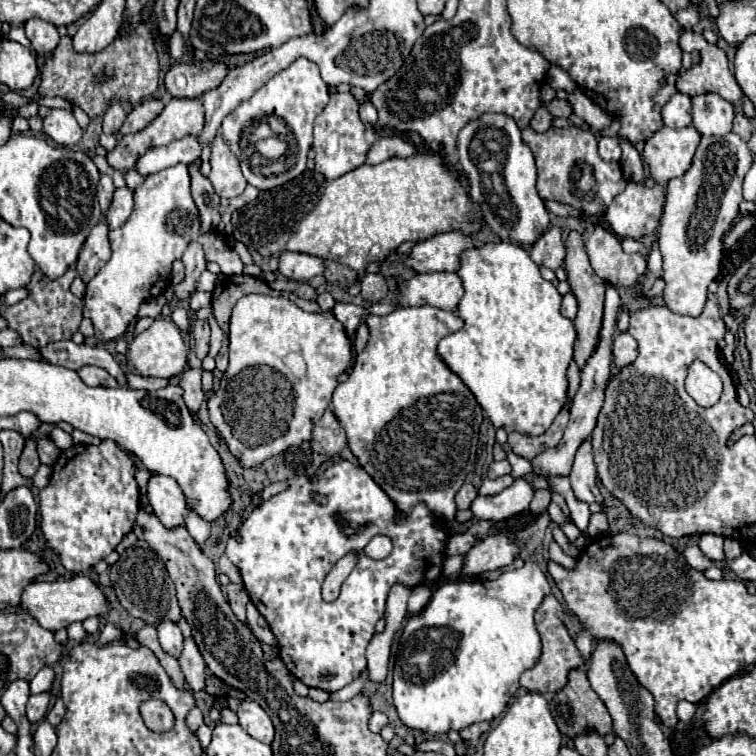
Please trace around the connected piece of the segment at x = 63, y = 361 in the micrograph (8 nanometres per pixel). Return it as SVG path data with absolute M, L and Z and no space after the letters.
M56 341L56 343L46 345L40 351L48 359L48 363L62 365L62 367L74 369L74 371L78 371L84 365L98 365L98 367L106 369L118 381L120 387L128 387L126 373L104 347L76 345L74 341Z

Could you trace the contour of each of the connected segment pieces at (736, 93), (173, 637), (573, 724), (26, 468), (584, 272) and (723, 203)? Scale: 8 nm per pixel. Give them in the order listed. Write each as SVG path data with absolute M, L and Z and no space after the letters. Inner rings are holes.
M684 31L680 35L680 48L682 51L690 54L694 51L700 53L700 61L692 63L692 67L688 69L682 69L678 75L676 75L676 89L684 95L700 95L700 93L706 93L706 91L714 91L718 95L722 95L726 101L734 103L734 105L740 105L740 87L734 79L734 75L730 73L728 69L728 59L726 59L726 53L722 49L718 49L716 45L708 45L700 33L694 33L694 31Z
M162 621L158 625L158 637L160 637L160 645L162 649L172 655L172 657L180 657L182 653L182 631L174 621Z
M574 669L568 677L568 685L554 695L552 703L550 703L550 711L552 711L552 717L560 729L562 735L574 739L578 737L580 733L588 733L588 729L596 729L596 733L600 733L602 737L604 735L616 735L614 733L614 727L612 727L612 719L610 719L610 713L606 711L602 699L592 691L590 683L588 683L588 677L586 677L586 669Z
M28 437L26 447L22 451L22 457L20 457L20 463L18 463L20 475L22 477L34 477L38 467L40 467L40 461L38 461L38 453L36 453L36 443L32 437Z
M570 231L566 237L566 273L568 273L568 283L572 287L572 293L578 299L578 315L574 319L576 333L578 333L576 347L574 347L574 361L576 361L578 369L584 369L584 361L588 361L588 357L592 357L592 353L596 351L596 345L600 343L600 321L604 317L606 283L590 267L590 261L588 261L584 243L582 243L582 235L578 231Z
M736 133L702 137L694 163L684 177L666 185L664 215L660 219L660 253L664 257L664 303L674 313L698 317L706 305L708 285L720 273L722 239L738 217L742 181L752 167L752 153Z

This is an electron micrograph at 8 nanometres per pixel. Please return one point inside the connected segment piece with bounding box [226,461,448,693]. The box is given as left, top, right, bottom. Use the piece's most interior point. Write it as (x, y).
(286, 547)

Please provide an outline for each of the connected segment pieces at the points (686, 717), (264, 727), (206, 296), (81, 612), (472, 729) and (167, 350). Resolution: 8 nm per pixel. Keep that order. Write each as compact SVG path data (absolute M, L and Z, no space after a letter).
M680 701L678 703L678 719L688 723L696 713L696 705L694 703L688 703L688 701Z
M246 699L240 707L238 707L238 723L240 727L252 735L254 739L262 741L262 743L272 743L274 739L274 727L272 727L272 721L268 717L268 713L258 705L258 703L252 703L250 699Z
M195 291L189 300L189 306L192 311L197 311L203 307L210 306L212 303L211 292Z
M74 575L68 581L36 581L28 585L22 593L22 607L38 619L38 623L48 631L66 629L74 621L84 621L88 617L100 617L110 611L110 601L106 593L88 577L88 575Z
M482 721L482 723L474 723L474 725L464 727L464 729L460 731L460 735L462 735L462 739L464 739L466 743L476 743L476 741L480 739L480 735L486 733L488 729L490 729L490 723L488 723L488 721Z
M158 317L158 319L154 319L154 323L146 331L142 331L140 335L136 335L132 339L132 343L128 345L128 353L125 355L142 377L166 377L166 379L170 379L170 377L184 371L186 357L188 357L188 345L184 343L180 329L170 319Z

